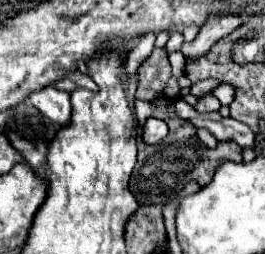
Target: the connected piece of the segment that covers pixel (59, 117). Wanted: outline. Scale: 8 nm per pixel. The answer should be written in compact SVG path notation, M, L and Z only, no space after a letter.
M47 86L39 92L33 92L29 102L35 104L35 108L39 108L45 116L49 116L49 120L53 120L57 126L67 126L71 120L71 100L67 92Z

